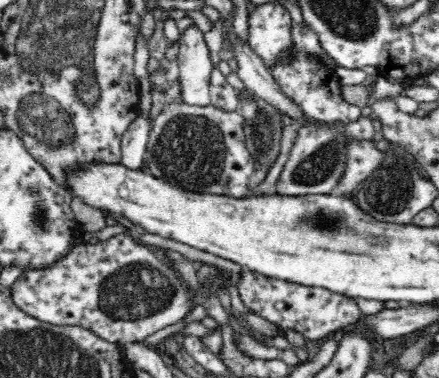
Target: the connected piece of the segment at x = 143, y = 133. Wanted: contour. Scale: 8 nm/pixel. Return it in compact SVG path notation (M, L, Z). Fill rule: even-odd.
M139 114L137 119L129 125L129 129L122 135L119 164L133 170L141 168L144 153L147 151L150 131L149 118Z

